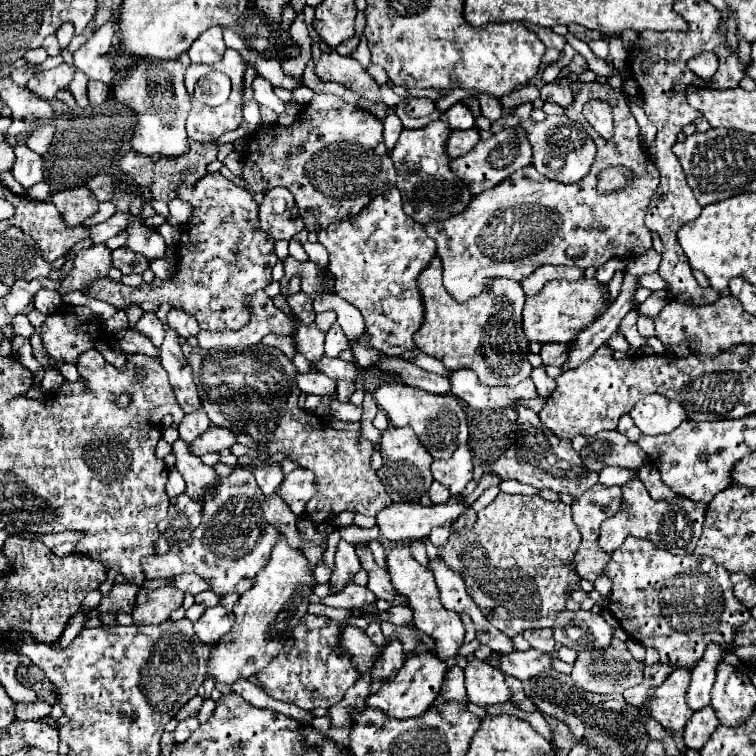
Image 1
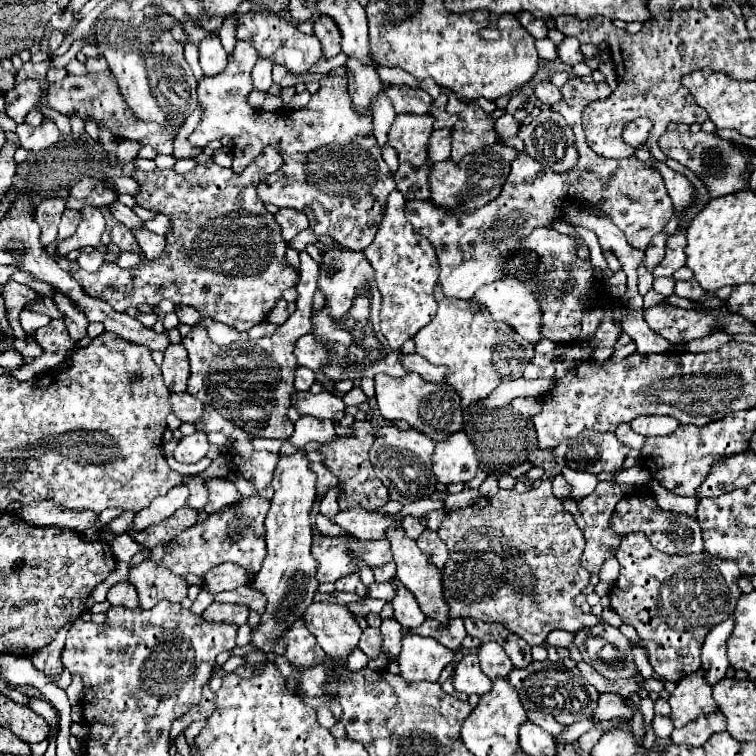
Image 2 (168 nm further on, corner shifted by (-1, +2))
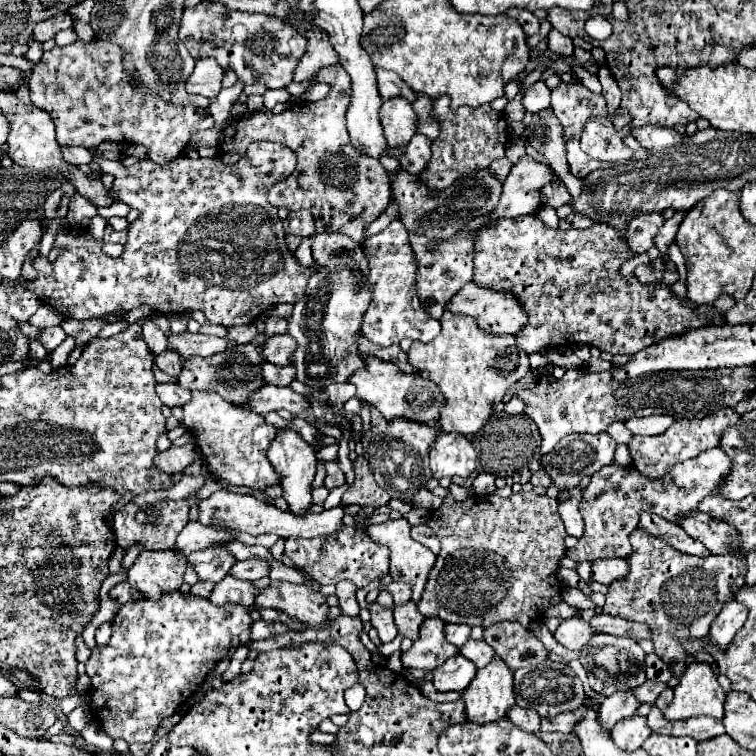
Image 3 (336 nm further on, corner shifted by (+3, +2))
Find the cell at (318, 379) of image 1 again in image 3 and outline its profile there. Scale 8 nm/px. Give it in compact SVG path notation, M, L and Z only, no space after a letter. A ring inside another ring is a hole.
M261 363L263 369L263 379L271 385L281 385L281 387L289 387L295 381L295 371L293 365L287 367L277 367L271 363Z

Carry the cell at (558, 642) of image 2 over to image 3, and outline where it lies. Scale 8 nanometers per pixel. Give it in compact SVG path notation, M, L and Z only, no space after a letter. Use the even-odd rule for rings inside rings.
M567 619L559 625L559 629L553 633L553 637L563 647L579 651L593 637L593 631L591 631L589 623L583 619Z

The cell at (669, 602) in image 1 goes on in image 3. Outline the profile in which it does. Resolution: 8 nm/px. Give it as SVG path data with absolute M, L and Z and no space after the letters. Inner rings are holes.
M641 529L633 531L631 545L633 553L627 557L629 575L609 585L603 613L649 625L655 653L669 667L673 677L679 679L689 659L689 655L681 651L681 639L705 637L709 633L717 611L745 585L747 561L743 555L685 555Z

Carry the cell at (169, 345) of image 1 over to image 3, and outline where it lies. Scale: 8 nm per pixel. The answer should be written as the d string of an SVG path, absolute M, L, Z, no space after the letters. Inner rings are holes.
M163 351L161 355L155 357L155 361L157 361L159 369L165 371L167 375L171 375L171 377L179 377L179 373L183 369L181 357L177 353L173 353L173 351Z

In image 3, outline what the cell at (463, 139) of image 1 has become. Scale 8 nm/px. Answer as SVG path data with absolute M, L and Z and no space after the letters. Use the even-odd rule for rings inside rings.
M415 133L413 139L409 141L409 145L401 151L389 151L389 155L397 157L401 161L401 167L413 175L417 175L419 171L425 169L425 163L429 163L429 155L431 155L431 143L425 135Z

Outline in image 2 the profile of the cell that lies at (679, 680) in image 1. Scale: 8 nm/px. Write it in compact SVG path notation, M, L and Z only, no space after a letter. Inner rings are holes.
M703 669L677 681L677 687L671 693L669 705L671 705L669 719L673 721L675 727L683 727L689 721L697 719L699 715L709 715L709 713L719 711L711 695L711 685L705 683Z

